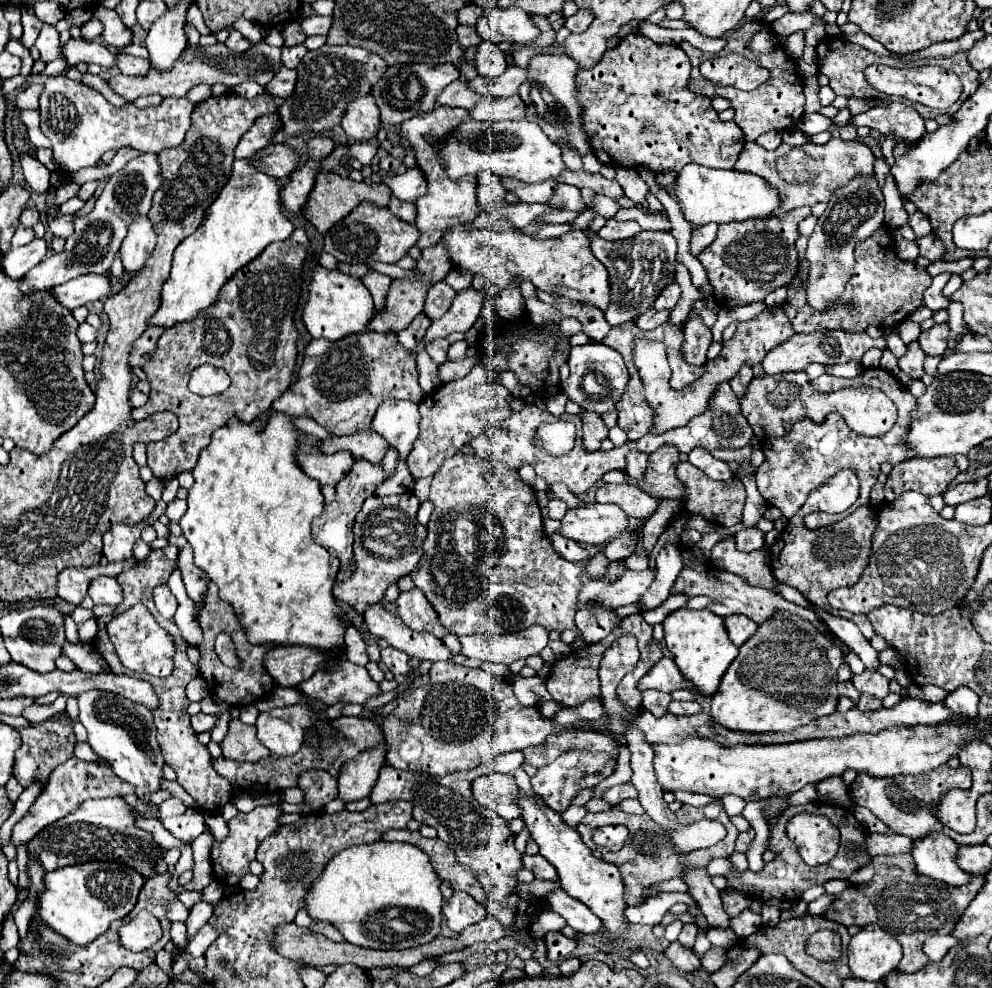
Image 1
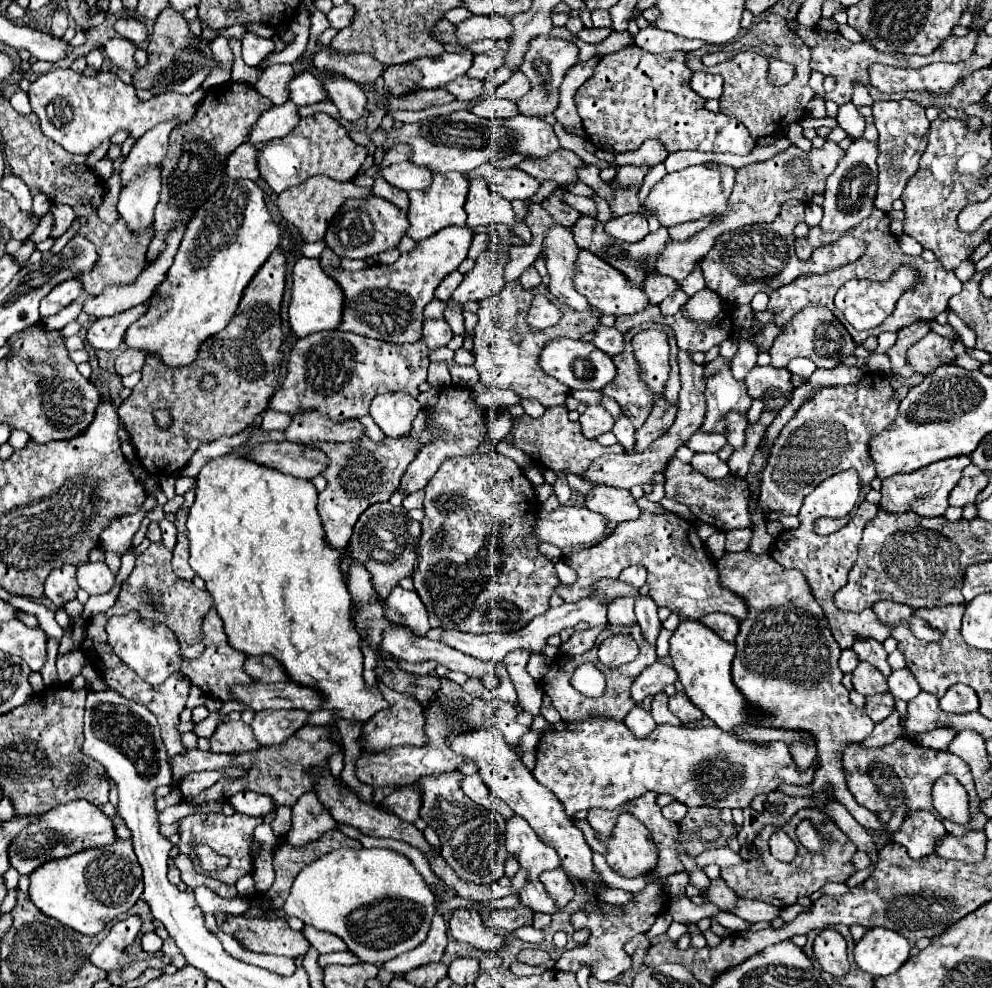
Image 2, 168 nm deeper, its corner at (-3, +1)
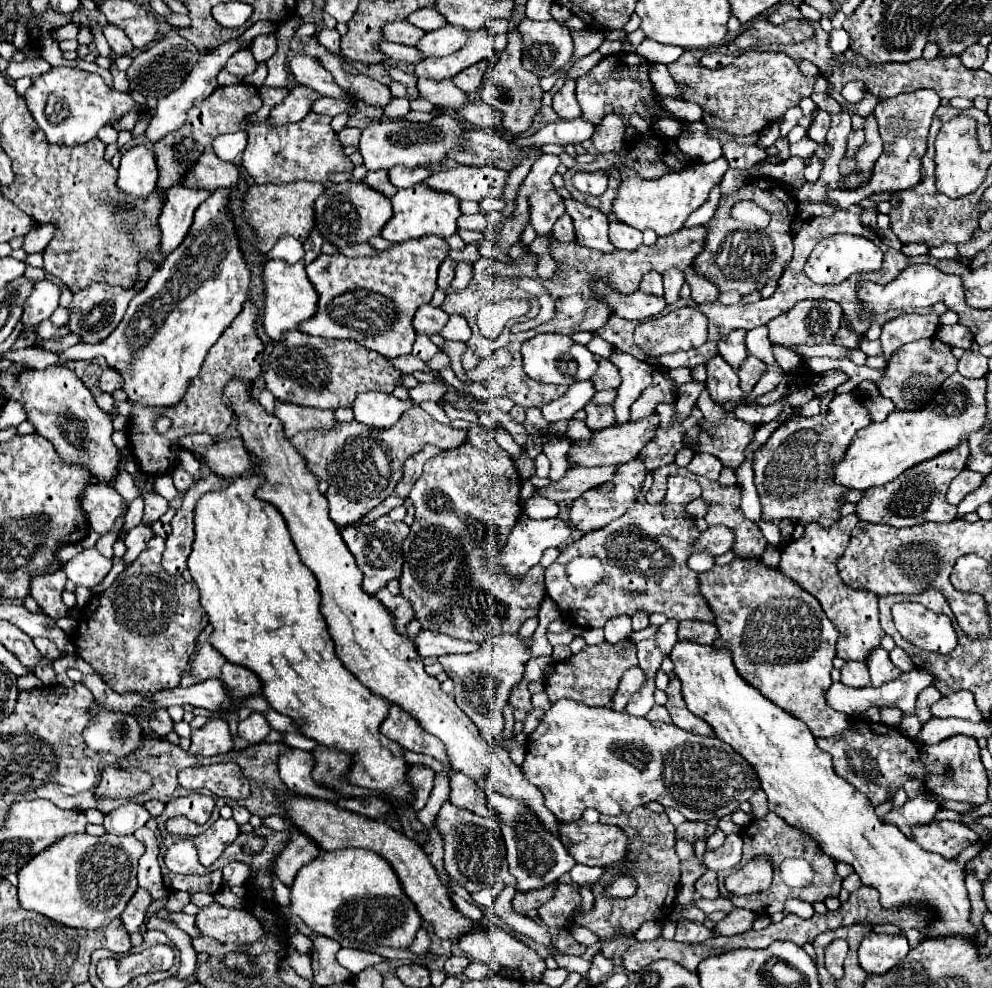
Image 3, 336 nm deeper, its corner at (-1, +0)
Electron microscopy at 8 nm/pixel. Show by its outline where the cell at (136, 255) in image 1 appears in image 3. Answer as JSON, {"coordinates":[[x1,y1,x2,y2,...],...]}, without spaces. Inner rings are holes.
{"coordinates":[[147,146,129,148,119,166,117,186,131,198,149,198,157,186,157,164,155,156]]}

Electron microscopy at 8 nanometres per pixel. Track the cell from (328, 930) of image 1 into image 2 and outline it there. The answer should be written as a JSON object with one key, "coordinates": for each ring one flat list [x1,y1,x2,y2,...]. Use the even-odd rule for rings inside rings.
{"coordinates":[[305,927,303,929,303,935,305,939,319,951,319,955,325,955,325,953,333,953,333,951,345,951,347,945,343,939,339,939,337,935,333,933,325,933,325,931,317,931,313,927]]}

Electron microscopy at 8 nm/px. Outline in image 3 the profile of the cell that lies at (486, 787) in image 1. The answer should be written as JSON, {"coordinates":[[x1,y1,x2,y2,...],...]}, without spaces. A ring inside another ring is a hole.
{"coordinates":[[457,772,451,776,451,802,459,808,467,808,479,816,493,816,495,812,487,806,487,794,469,776]]}

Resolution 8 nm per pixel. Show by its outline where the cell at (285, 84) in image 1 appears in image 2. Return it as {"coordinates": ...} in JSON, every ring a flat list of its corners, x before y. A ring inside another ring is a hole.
{"coordinates":[[313,73,297,75,289,85,289,93,291,93,291,99,295,101,295,105,299,105,299,107,315,105,315,103,321,103,327,99,321,83,315,81]]}

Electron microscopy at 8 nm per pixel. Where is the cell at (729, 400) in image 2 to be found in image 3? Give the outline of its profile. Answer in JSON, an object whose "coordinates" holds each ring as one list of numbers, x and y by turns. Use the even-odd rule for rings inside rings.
{"coordinates":[[715,356,707,362,707,390,715,404,723,406,729,400,739,402,745,394,739,388,739,378,735,368,731,368,721,356]]}

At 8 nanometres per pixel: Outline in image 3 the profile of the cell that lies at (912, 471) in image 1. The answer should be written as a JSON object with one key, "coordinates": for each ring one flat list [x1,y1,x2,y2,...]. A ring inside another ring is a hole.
{"coordinates":[[961,442,955,450,949,450,947,454,939,454,939,458,931,458,927,462,921,462,919,466,913,466,911,470,903,472,893,482,867,490,865,496,857,504,859,518,865,522,889,524,895,528,917,526,923,522,951,522,951,520,955,520,957,506,951,506,945,500,945,494,947,494,951,480,965,468,967,456,969,456,969,446,967,446,967,442]]}

